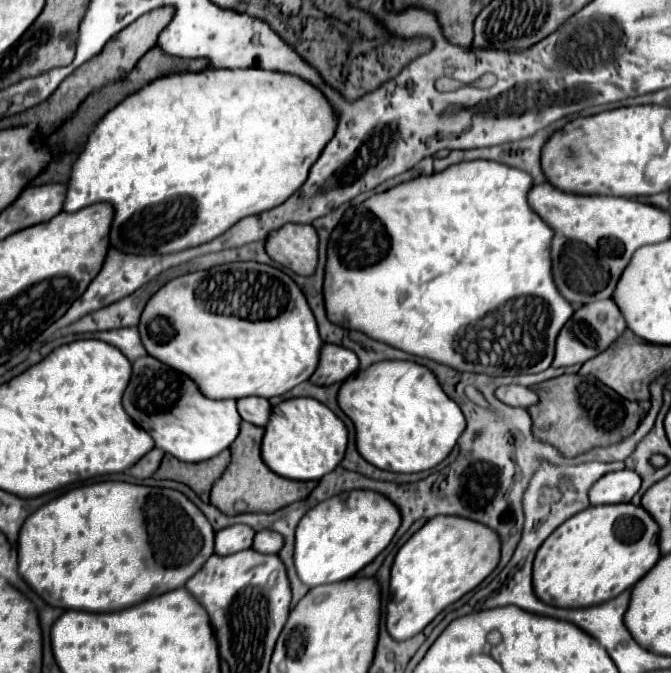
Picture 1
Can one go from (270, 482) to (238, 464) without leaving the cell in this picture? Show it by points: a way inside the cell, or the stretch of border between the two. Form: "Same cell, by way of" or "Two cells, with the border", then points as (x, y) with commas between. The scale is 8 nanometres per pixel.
Same cell, by way of (254, 475)

